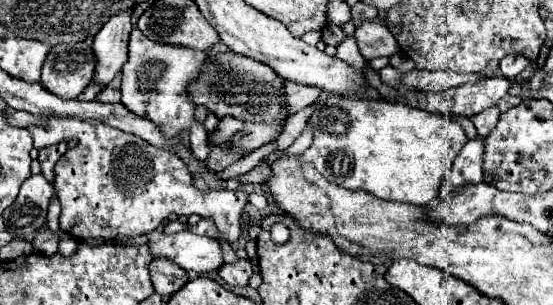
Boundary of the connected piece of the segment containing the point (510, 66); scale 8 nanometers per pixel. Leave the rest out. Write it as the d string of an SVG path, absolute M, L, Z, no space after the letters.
M506 57L500 61L500 69L502 69L502 75L506 79L514 79L520 71L524 71L524 67L528 65L528 59L512 59L512 57Z

